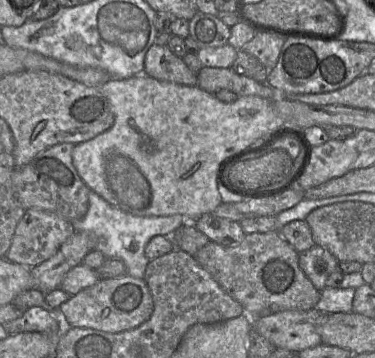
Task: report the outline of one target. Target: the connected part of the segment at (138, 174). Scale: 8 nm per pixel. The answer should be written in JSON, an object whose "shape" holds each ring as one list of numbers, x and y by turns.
{"shape":[[146,74,135,75,127,79,110,79,100,86,107,98,110,109,114,114,113,125,105,132,91,140,76,144,72,152,73,165,79,176,91,191,94,191,116,208,136,216,170,216,183,215,187,221,195,221,199,217,211,214,222,202,218,190,218,175,223,162,230,156,240,153,253,145,268,133,274,133,275,128,284,123,277,114,271,101,258,96,241,96,233,103,224,103,197,86,181,85,169,81,162,81]]}

